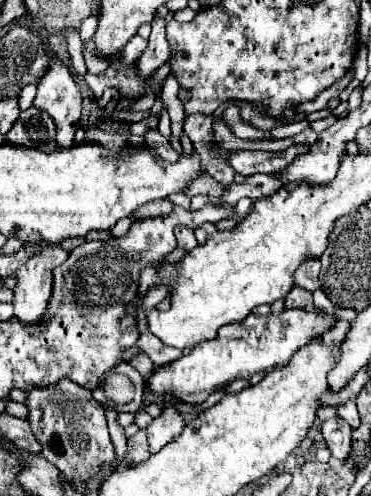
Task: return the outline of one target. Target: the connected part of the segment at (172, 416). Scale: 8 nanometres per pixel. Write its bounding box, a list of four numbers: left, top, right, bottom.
[147,406,185,452]

